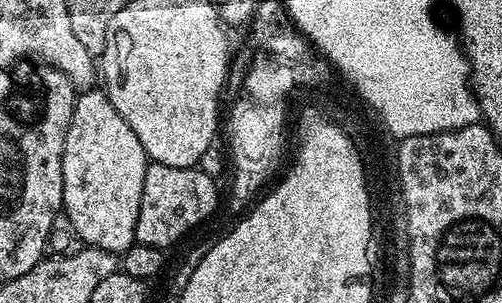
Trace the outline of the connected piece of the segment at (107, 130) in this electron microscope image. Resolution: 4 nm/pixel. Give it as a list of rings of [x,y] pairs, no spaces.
[[[103,89],[77,94],[62,157],[62,211],[84,245],[113,253],[123,253],[134,246],[142,181],[149,162],[142,141],[138,141],[134,129],[122,121]]]

